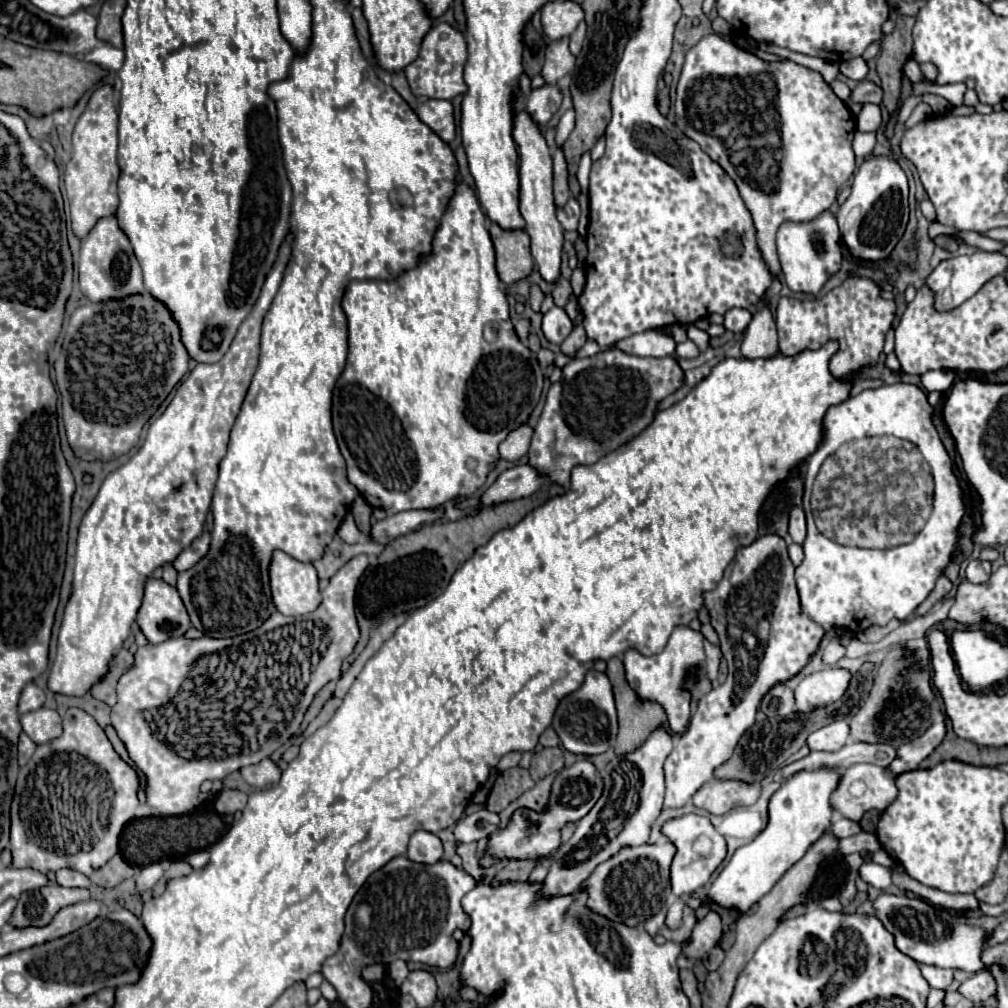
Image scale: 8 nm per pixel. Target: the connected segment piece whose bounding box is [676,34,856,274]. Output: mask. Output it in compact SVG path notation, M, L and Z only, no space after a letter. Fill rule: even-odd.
M716 34L702 38L688 54L676 92L676 126L716 160L736 182L740 196L756 226L758 248L772 274L778 274L776 230L782 222L806 222L828 210L840 186L854 172L852 136L856 118L844 102L830 90L820 72L798 66L790 60L764 62L752 52L722 40Z

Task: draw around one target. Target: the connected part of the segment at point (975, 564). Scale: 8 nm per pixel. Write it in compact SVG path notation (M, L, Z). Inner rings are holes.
M970 560L966 566L966 578L970 582L986 582L990 578L990 562L986 560Z

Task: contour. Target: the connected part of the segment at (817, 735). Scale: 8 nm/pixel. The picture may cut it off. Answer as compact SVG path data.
M832 722L816 732L812 732L806 740L806 746L810 750L826 750L826 752L836 752L840 750L848 740L848 724L846 722Z

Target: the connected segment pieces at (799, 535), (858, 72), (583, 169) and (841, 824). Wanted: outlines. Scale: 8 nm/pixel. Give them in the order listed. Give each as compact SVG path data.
M794 508L790 512L790 536L796 544L802 544L806 538L806 518L802 508Z
M852 58L848 62L842 62L840 64L840 72L846 76L846 78L852 78L852 80L864 80L866 74L868 74L868 66L862 58Z
M585 152L580 159L576 174L581 187L581 191L586 194L589 192L589 176L592 168L592 163L593 161L591 159L590 152Z
M836 816L834 822L832 822L832 834L834 834L838 840L848 838L848 836L854 836L854 834L858 834L858 832L862 832L860 824L858 824L858 822L850 822L848 818Z

